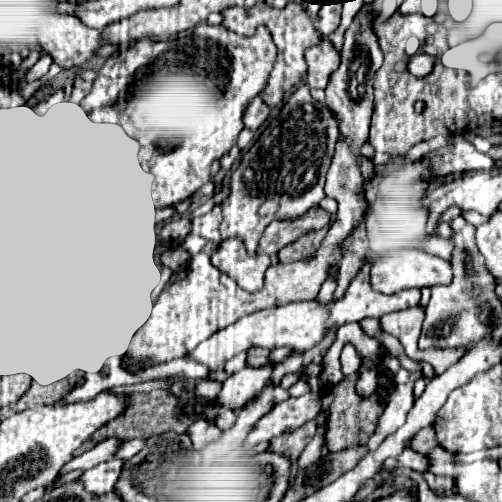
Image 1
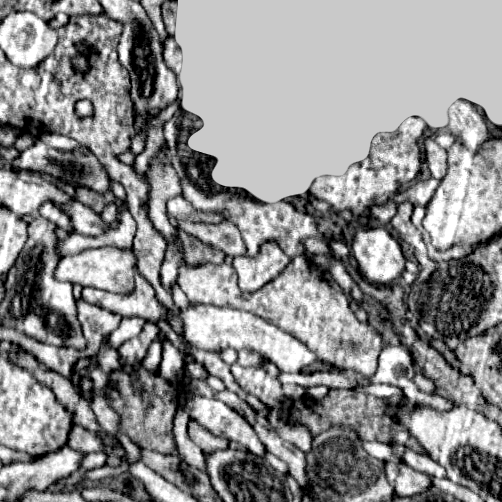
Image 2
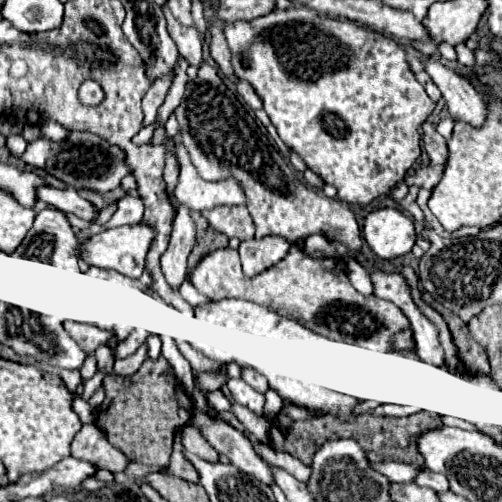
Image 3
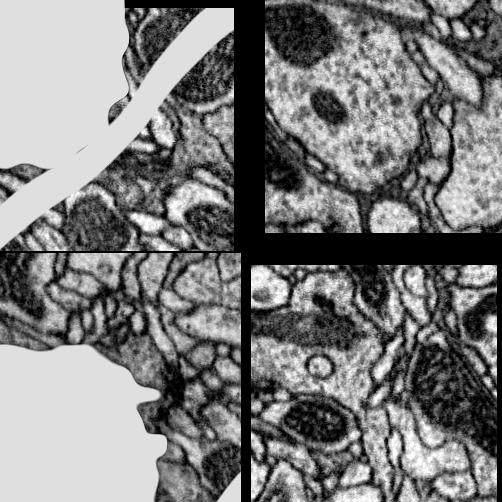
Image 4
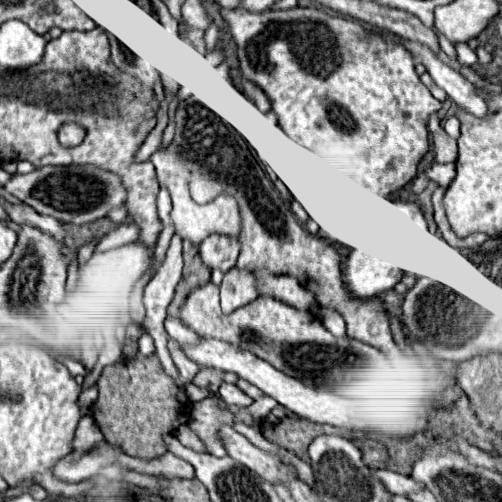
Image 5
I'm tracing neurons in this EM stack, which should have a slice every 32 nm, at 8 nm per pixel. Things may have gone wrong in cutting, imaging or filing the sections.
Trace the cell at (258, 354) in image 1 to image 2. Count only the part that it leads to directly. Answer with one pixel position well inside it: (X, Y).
(246, 357)

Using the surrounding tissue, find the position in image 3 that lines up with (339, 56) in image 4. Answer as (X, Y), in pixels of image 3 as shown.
(344, 74)

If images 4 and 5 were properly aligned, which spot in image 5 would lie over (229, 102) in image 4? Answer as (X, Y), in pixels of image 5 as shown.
(479, 347)

